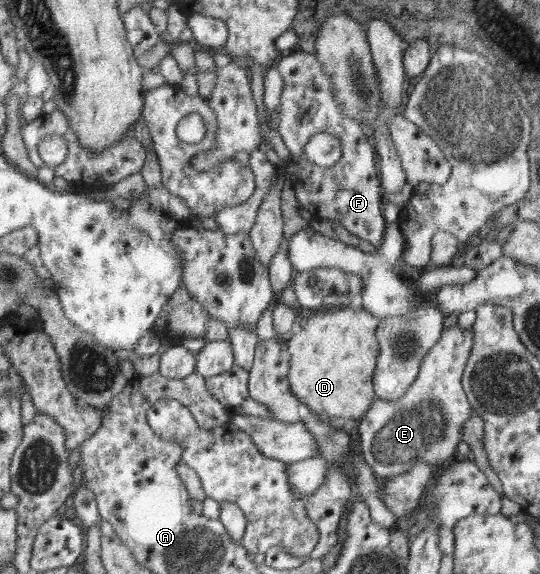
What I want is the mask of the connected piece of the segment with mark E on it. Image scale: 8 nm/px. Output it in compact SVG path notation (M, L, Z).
M458 323L455 325L449 326L443 330L442 338L432 347L432 350L429 350L428 356L425 358L425 362L420 365L420 372L416 376L414 384L410 384L408 387L408 392L398 398L396 402L391 400L386 400L376 396L374 404L370 409L366 411L366 414L359 420L356 435L357 439L361 445L361 451L363 452L366 460L370 462L370 466L374 469L374 472L380 476L382 479L388 479L394 477L398 474L404 474L408 472L413 465L418 462L430 461L430 463L437 468L439 466L446 466L452 462L455 452L458 450L458 444L463 441L463 428L467 420L471 417L471 414L475 411L471 405L471 401L467 397L463 386L463 376L465 373L465 368L467 367L473 346L475 343L475 330L462 328Z

